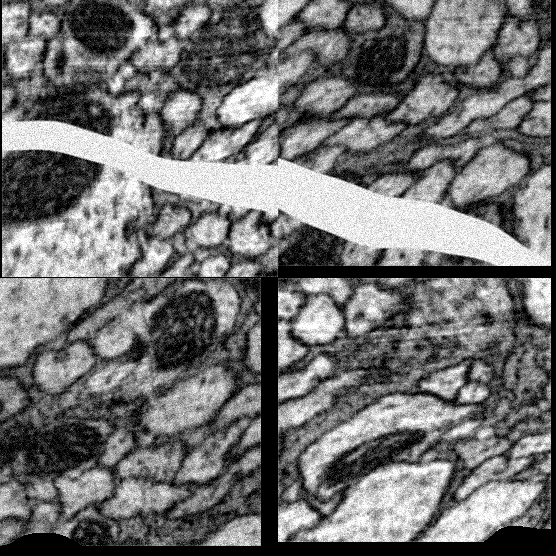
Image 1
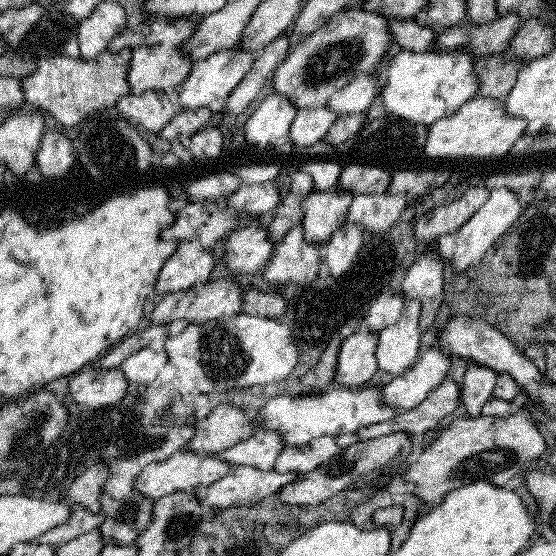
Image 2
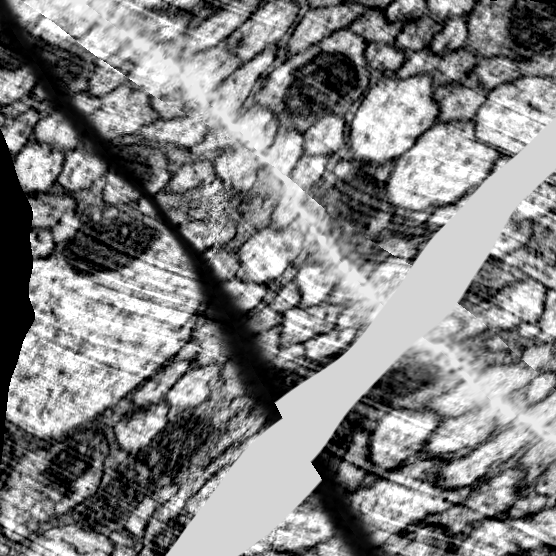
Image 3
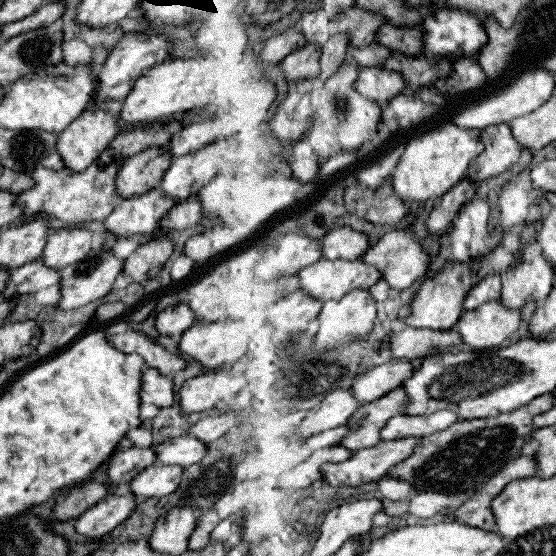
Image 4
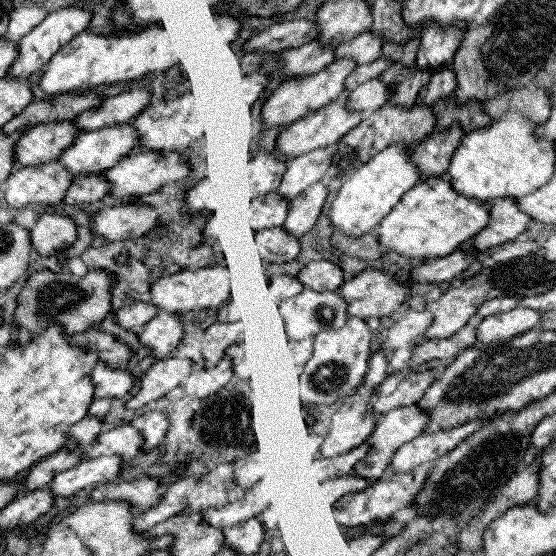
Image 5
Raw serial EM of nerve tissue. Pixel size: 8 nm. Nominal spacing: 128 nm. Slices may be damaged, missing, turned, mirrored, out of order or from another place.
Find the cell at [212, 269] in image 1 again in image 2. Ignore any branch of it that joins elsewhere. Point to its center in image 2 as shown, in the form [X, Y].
[217, 298]

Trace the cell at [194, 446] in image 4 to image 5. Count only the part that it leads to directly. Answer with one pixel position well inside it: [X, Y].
[123, 440]

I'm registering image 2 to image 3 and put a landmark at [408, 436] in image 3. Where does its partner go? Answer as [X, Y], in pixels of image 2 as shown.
[377, 342]

